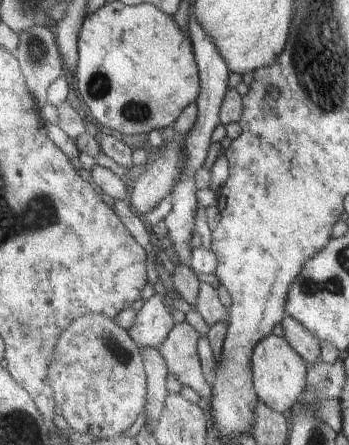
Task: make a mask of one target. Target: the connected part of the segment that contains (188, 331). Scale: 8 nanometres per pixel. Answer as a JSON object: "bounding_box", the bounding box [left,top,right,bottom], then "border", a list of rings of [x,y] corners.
{"bounding_box":[159,321,213,401],"border":[[[184,321],[173,328],[172,333],[169,334],[168,339],[164,341],[159,351],[167,362],[168,371],[177,377],[181,385],[191,387],[200,397],[211,401],[213,395],[212,383],[207,381],[204,376],[202,361],[200,360],[200,353],[198,350],[200,339],[201,335],[199,335],[199,331],[197,331],[193,325],[189,325],[188,322]]]}

